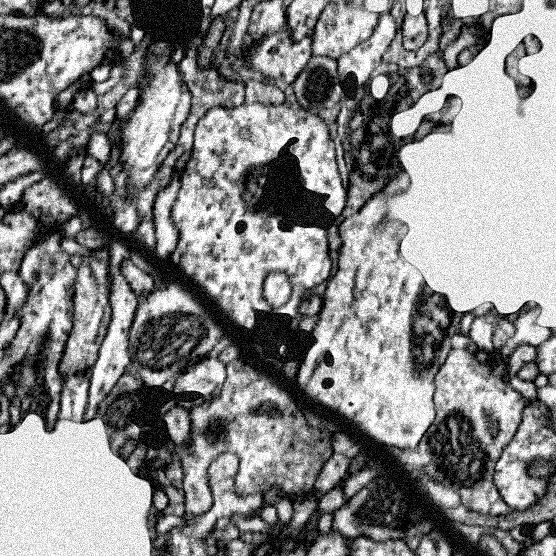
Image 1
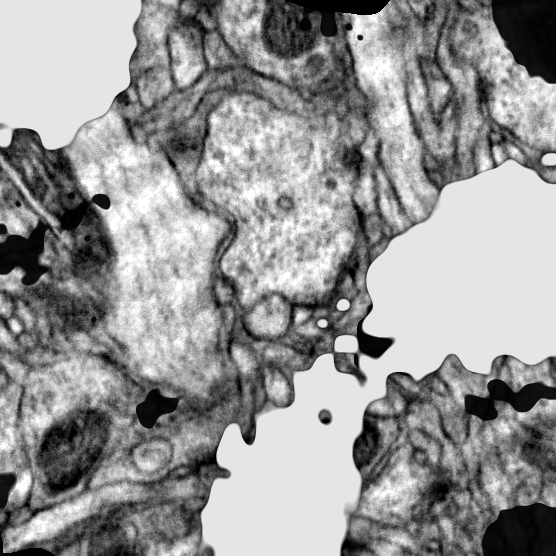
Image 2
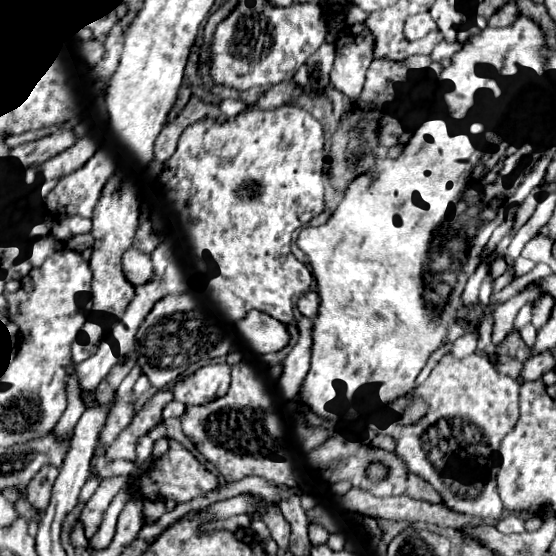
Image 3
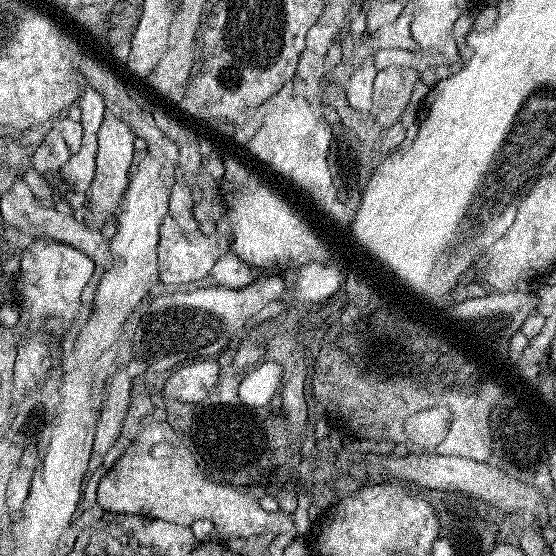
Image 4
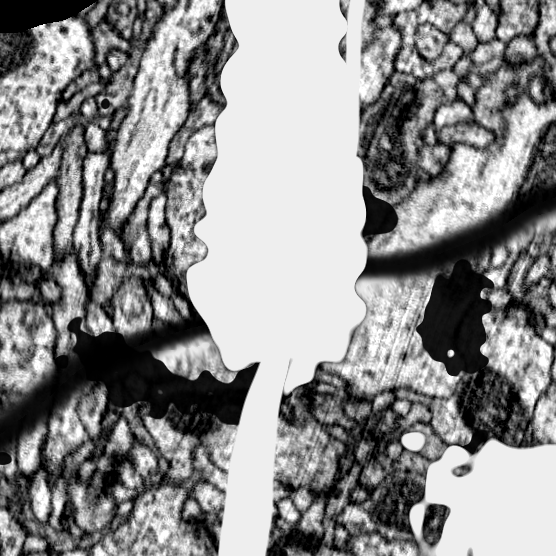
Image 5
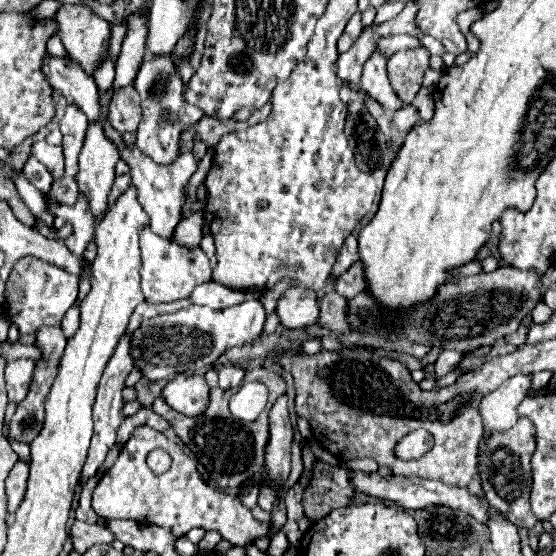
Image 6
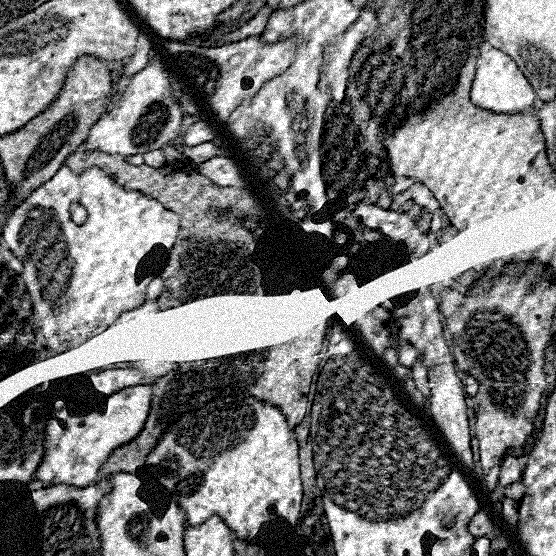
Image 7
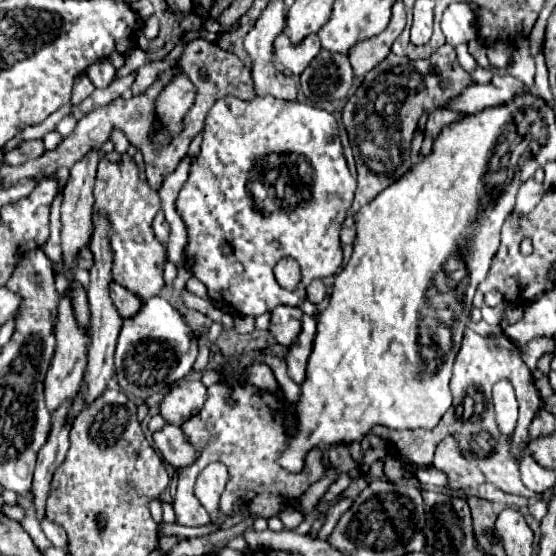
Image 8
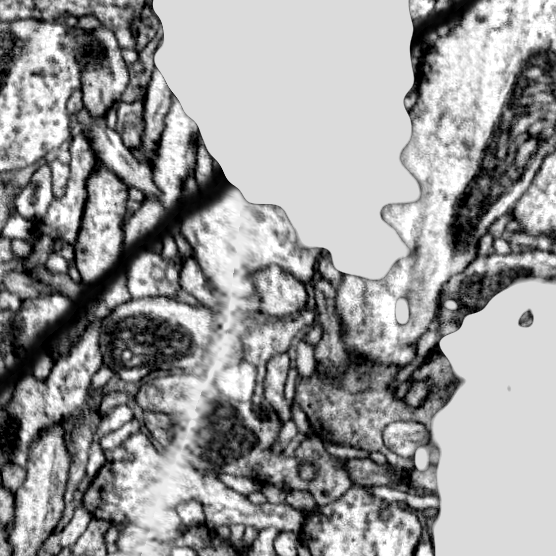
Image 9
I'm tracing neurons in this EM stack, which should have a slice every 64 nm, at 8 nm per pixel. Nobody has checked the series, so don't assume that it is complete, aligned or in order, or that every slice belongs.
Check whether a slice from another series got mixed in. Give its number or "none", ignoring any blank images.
7

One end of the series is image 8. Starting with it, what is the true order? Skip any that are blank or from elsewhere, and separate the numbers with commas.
8, 1, 5, 3, 2, 9, 4, 6

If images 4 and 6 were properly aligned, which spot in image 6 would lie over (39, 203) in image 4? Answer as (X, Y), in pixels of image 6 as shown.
(22, 225)

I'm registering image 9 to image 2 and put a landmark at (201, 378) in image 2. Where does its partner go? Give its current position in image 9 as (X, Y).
(352, 362)

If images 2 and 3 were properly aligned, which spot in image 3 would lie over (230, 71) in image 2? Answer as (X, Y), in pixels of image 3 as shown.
(307, 81)

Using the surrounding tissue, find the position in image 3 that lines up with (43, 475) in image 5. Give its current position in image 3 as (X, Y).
(75, 509)

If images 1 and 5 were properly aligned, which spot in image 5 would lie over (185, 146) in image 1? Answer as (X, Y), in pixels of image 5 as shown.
(173, 156)

